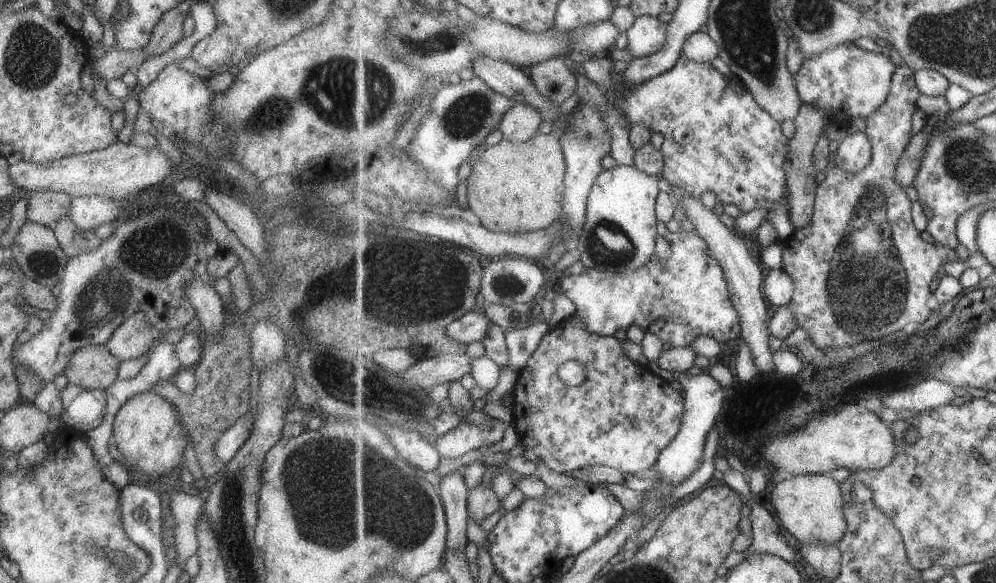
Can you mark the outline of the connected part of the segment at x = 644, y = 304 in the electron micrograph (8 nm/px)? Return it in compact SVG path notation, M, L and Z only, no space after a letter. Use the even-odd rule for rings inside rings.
M694 229L692 232L669 232L665 237L667 241L670 242L672 247L672 254L667 259L660 258L659 252L651 257L651 260L641 268L629 269L622 273L612 273L609 271L603 271L602 269L592 269L587 268L587 270L582 275L571 275L566 278L562 283L560 290L568 296L574 304L577 306L576 316L578 316L582 321L586 322L586 328L589 332L600 333L604 337L614 337L616 332L620 329L628 331L632 326L640 326L644 328L646 333L658 333L659 336L668 344L673 347L691 347L694 341L696 341L700 335L710 336L720 340L724 344L740 338L743 334L743 327L741 324L741 315L739 310L736 309L735 302L732 301L731 288L727 280L727 273L723 268L723 265L711 254L711 249L707 244L707 241Z

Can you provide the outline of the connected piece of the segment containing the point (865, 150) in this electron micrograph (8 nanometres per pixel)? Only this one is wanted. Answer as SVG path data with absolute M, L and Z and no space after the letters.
M866 131L850 134L836 154L839 168L850 173L863 172L873 160L873 141Z

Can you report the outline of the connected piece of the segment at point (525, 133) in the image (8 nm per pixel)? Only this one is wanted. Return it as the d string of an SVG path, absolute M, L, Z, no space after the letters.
M518 102L504 118L501 131L505 139L524 143L538 132L542 122L545 122L545 118L537 107Z

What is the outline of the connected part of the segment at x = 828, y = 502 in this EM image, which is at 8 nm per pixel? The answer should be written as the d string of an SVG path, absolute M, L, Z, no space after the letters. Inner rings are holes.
M828 474L795 475L784 480L772 492L772 502L783 526L802 544L816 539L839 544L847 534L849 523L845 516L843 486Z

